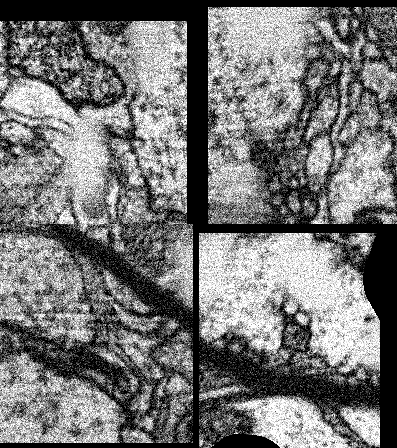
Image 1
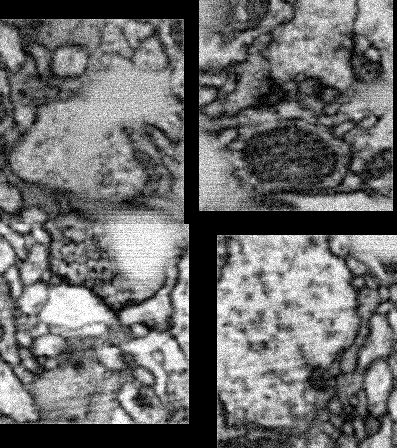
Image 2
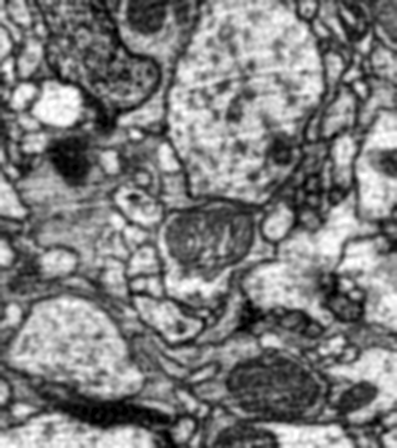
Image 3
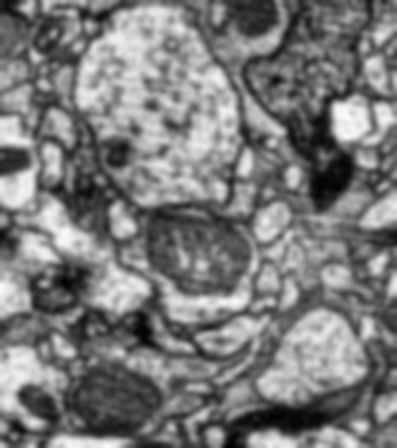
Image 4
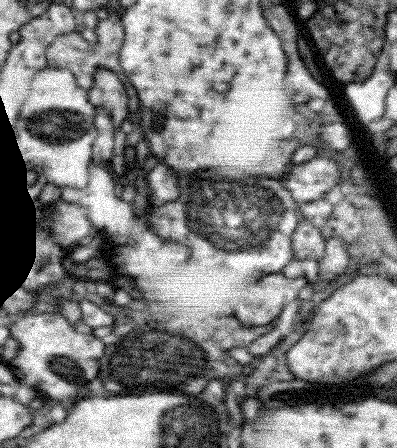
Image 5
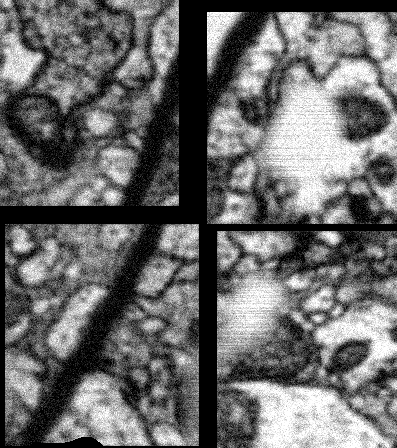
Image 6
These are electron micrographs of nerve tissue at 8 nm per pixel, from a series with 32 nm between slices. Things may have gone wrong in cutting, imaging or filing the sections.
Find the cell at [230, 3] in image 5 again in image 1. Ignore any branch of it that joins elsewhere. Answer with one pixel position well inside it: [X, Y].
[233, 85]

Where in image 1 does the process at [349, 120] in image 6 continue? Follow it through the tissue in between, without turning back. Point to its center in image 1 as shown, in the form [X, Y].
[365, 178]

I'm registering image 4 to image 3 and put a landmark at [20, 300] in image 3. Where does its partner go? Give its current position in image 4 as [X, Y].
[360, 310]

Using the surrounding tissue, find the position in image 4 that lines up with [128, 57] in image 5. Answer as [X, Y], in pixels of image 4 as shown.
[79, 98]

